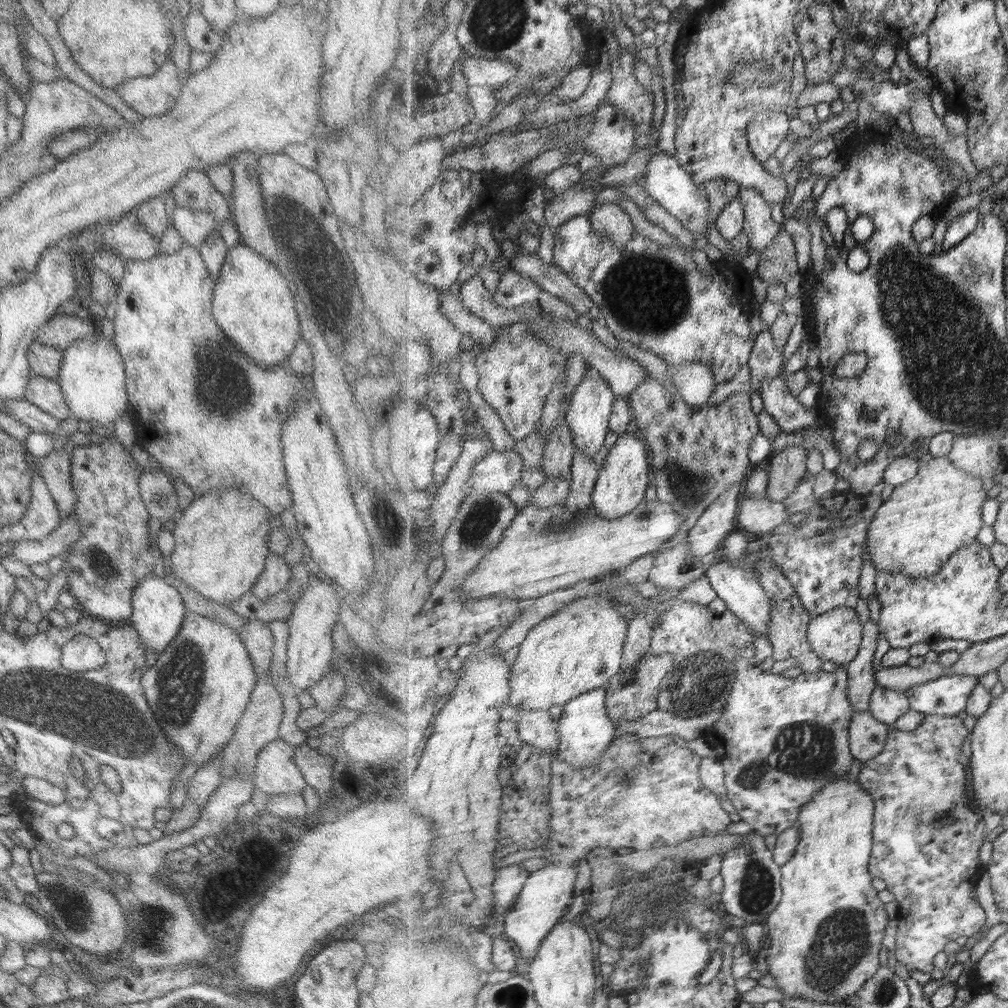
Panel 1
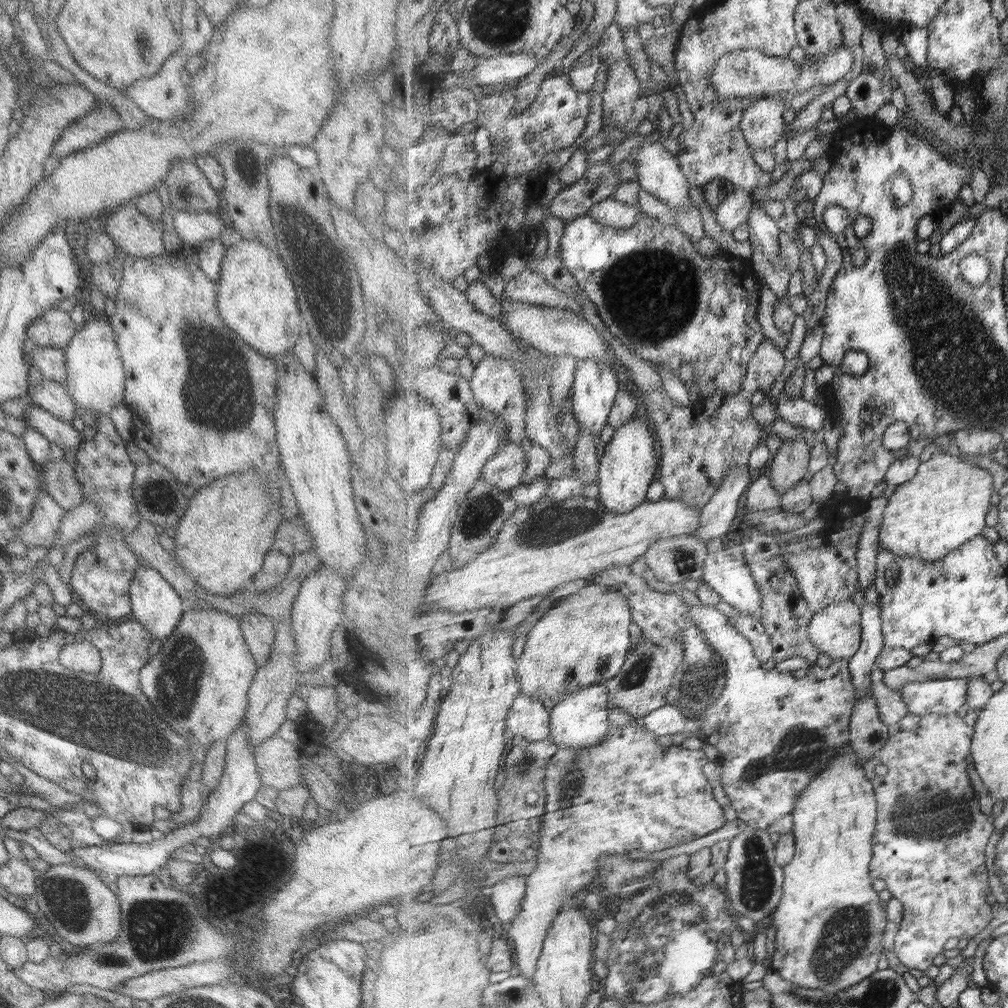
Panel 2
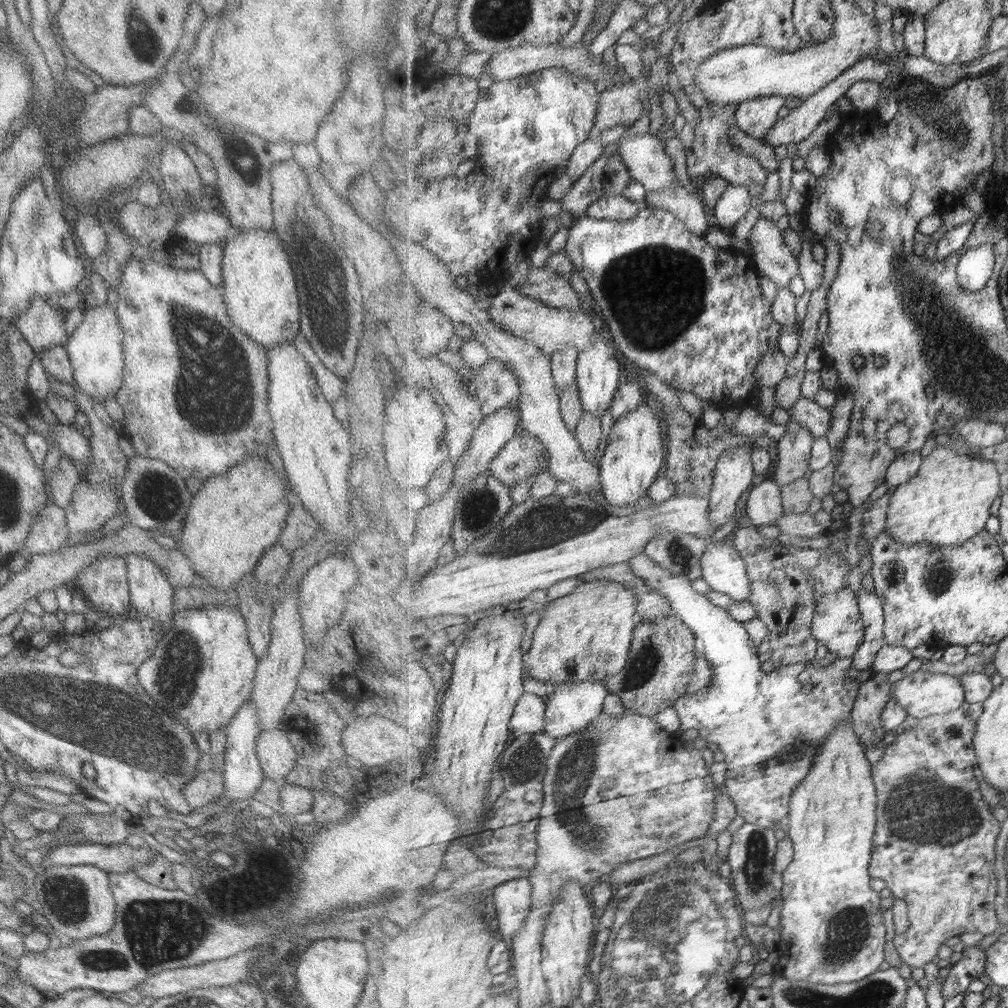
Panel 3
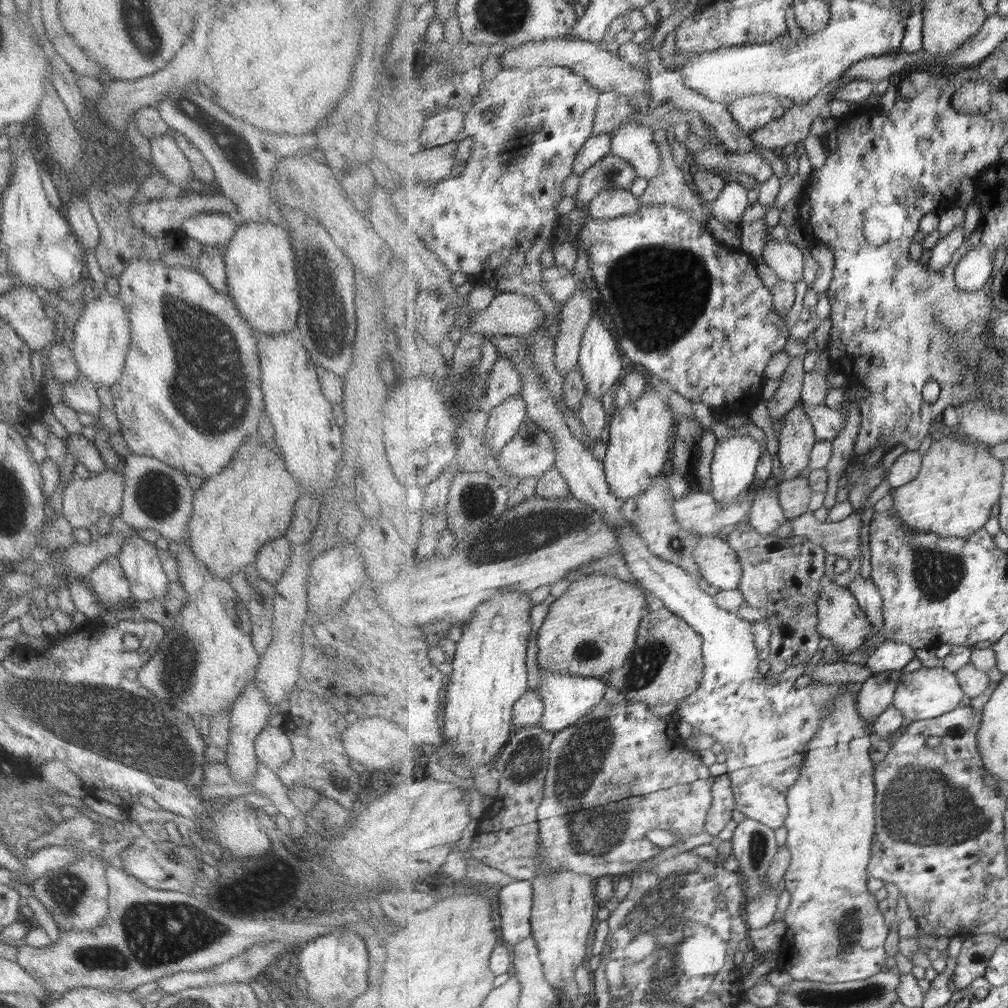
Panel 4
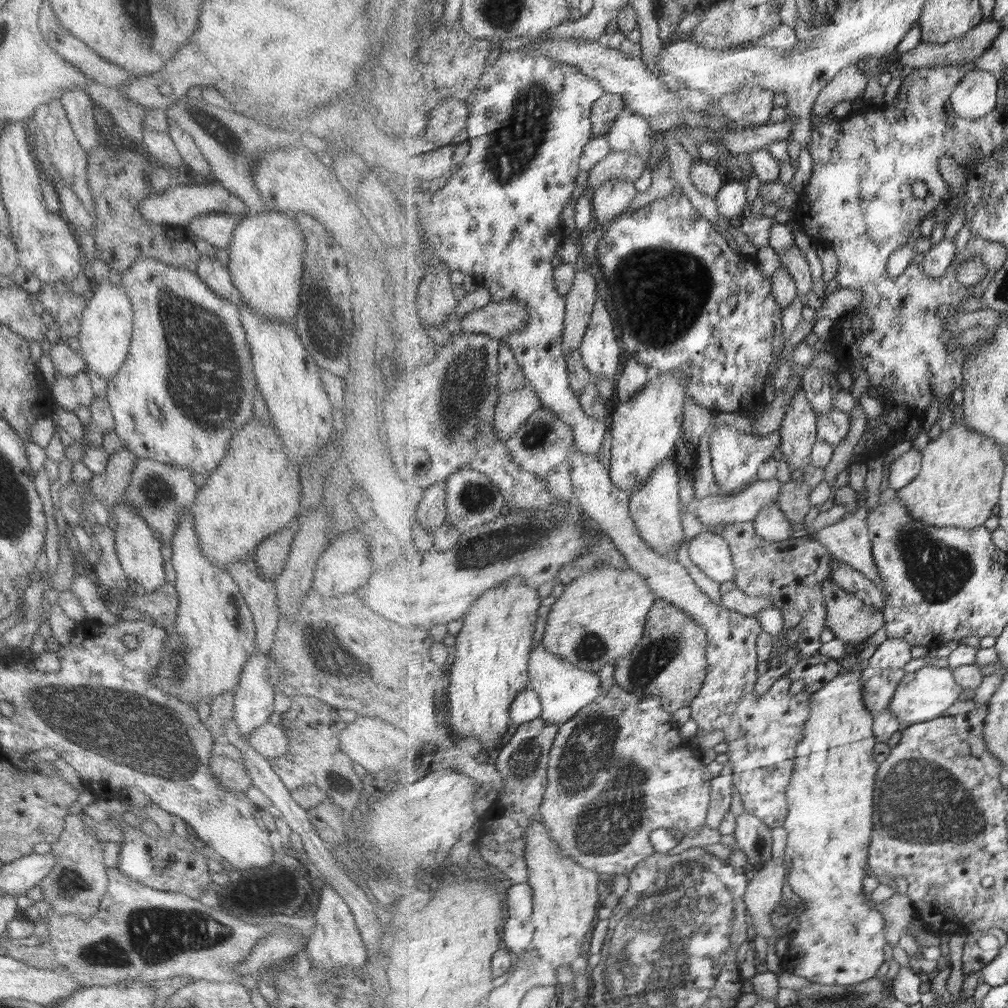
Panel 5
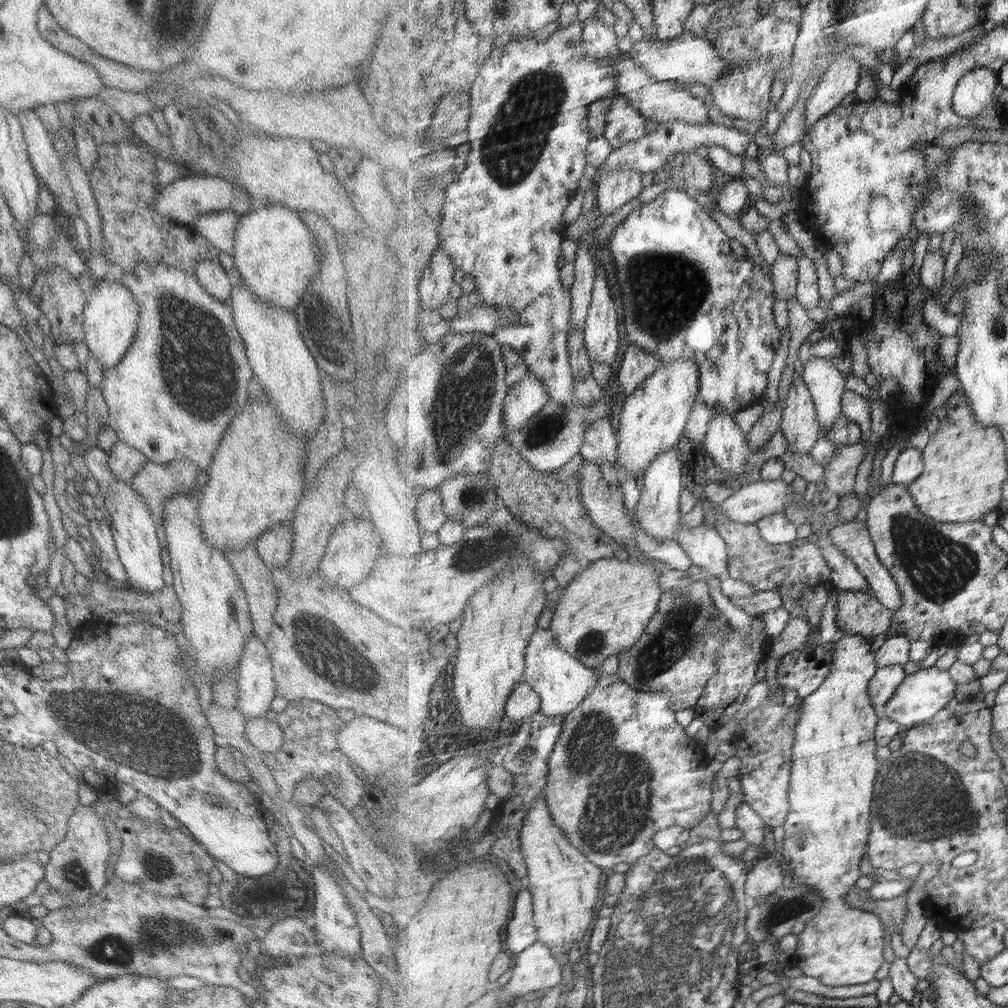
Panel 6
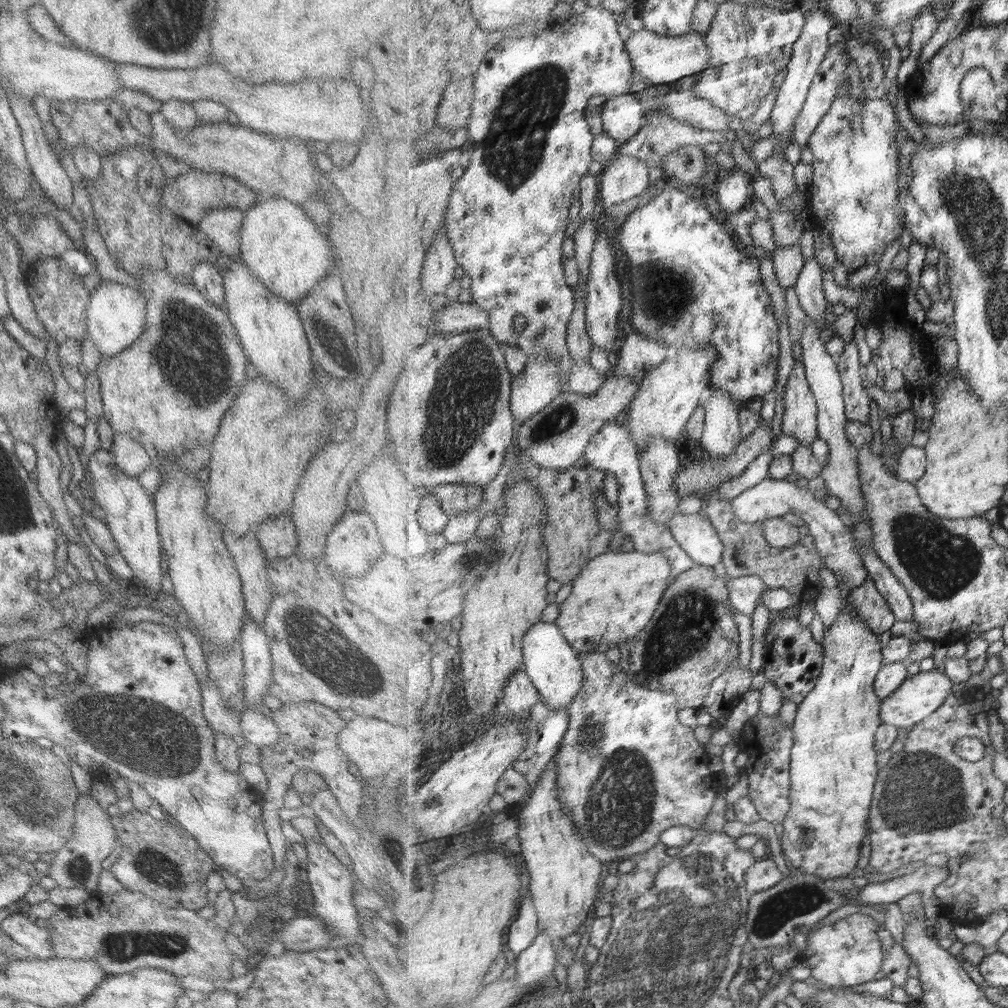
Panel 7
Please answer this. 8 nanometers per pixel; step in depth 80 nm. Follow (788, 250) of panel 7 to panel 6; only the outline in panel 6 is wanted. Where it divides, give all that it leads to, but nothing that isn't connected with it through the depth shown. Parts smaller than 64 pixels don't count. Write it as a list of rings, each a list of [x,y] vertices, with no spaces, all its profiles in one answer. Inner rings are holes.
[[[781,252],[775,265],[771,268],[771,272],[776,296],[779,299],[788,302],[791,300],[791,296],[796,296],[799,278],[797,257]]]

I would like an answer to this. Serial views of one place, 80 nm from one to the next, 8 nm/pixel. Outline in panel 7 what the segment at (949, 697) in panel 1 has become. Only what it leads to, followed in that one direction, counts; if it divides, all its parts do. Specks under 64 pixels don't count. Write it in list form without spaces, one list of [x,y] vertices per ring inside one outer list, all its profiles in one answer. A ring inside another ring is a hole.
[[[935,668],[931,671],[911,675],[899,690],[896,690],[880,706],[880,717],[886,725],[912,729],[918,722],[936,713],[948,700],[954,690],[952,678],[943,670]]]

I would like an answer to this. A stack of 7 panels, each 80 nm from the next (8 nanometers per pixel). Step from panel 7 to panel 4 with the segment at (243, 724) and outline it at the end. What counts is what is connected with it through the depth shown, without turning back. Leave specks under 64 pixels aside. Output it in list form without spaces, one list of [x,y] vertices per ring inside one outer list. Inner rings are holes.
[[[265,725],[255,737],[254,756],[256,761],[274,773],[279,766],[291,759],[289,739],[280,727]]]

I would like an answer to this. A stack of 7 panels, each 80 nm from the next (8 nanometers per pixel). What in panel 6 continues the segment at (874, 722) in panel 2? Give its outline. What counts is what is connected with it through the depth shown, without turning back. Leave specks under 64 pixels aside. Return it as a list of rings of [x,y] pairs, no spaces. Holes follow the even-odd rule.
[[[903,664],[885,666],[877,669],[875,676],[869,683],[869,694],[872,705],[876,707],[877,716],[886,716],[886,704],[893,698],[897,688],[903,684],[908,674],[905,674]]]

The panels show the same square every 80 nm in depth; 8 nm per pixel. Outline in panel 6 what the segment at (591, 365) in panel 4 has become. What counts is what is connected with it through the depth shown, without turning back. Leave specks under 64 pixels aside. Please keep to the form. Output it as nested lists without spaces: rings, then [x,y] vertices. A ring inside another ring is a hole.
[[[603,264],[596,265],[597,277],[594,293],[584,328],[585,344],[593,363],[602,362],[613,366],[619,354],[619,312],[617,302],[607,286],[607,276]]]

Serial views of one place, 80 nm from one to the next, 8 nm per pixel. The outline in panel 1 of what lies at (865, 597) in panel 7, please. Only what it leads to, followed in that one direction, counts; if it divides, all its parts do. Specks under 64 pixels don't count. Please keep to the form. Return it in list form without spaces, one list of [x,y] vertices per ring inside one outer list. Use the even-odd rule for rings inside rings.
[[[841,607],[819,617],[813,617],[808,626],[808,641],[823,660],[847,666],[857,658],[864,640],[864,623],[855,609]]]

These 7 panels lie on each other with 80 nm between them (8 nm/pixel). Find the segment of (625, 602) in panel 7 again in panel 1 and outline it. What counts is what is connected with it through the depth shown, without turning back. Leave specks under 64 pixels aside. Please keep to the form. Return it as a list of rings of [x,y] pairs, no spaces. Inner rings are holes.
[[[583,597],[529,631],[526,639],[520,644],[519,654],[512,665],[510,706],[520,706],[522,710],[563,707],[575,698],[604,687],[621,672],[630,620],[613,610],[612,602],[611,597]]]

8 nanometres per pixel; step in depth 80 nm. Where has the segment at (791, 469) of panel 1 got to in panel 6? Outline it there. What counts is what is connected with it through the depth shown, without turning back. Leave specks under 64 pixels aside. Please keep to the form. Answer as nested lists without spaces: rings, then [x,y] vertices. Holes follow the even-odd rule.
[[[794,374],[784,404],[780,430],[790,444],[788,450],[795,454],[812,452],[812,448],[822,437],[823,426],[803,375]]]

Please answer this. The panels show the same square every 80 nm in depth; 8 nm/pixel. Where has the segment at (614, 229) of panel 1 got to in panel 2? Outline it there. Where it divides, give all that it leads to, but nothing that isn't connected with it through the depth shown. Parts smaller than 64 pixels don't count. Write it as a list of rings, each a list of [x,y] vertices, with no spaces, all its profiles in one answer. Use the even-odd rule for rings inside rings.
[[[612,196],[594,204],[589,215],[597,222],[613,228],[631,228],[637,222],[639,210],[634,205],[621,202]]]

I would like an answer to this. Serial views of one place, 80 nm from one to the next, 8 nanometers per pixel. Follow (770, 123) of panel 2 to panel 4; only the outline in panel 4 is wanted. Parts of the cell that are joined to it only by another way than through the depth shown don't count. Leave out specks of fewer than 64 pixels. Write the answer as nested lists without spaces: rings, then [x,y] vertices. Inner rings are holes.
[[[769,94],[744,96],[728,105],[732,116],[742,130],[753,133],[775,119],[777,108],[787,107],[788,103],[780,97]]]

